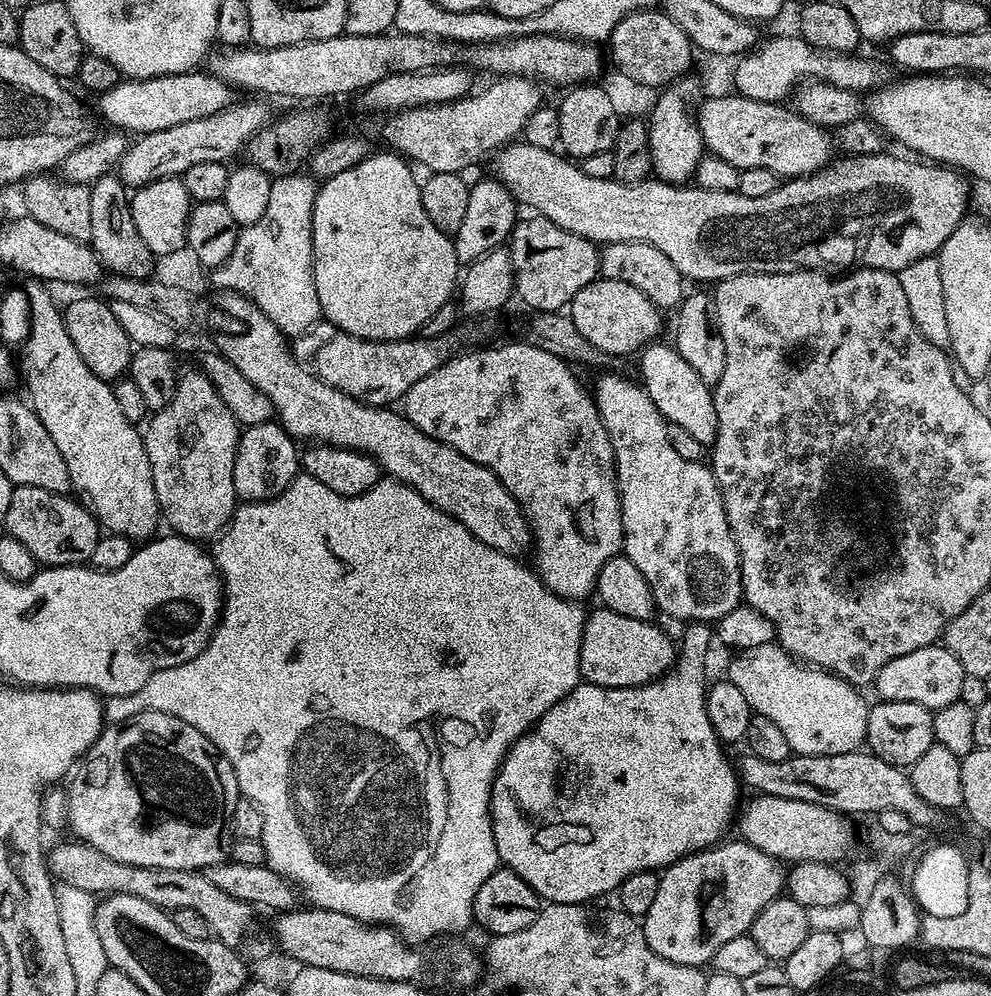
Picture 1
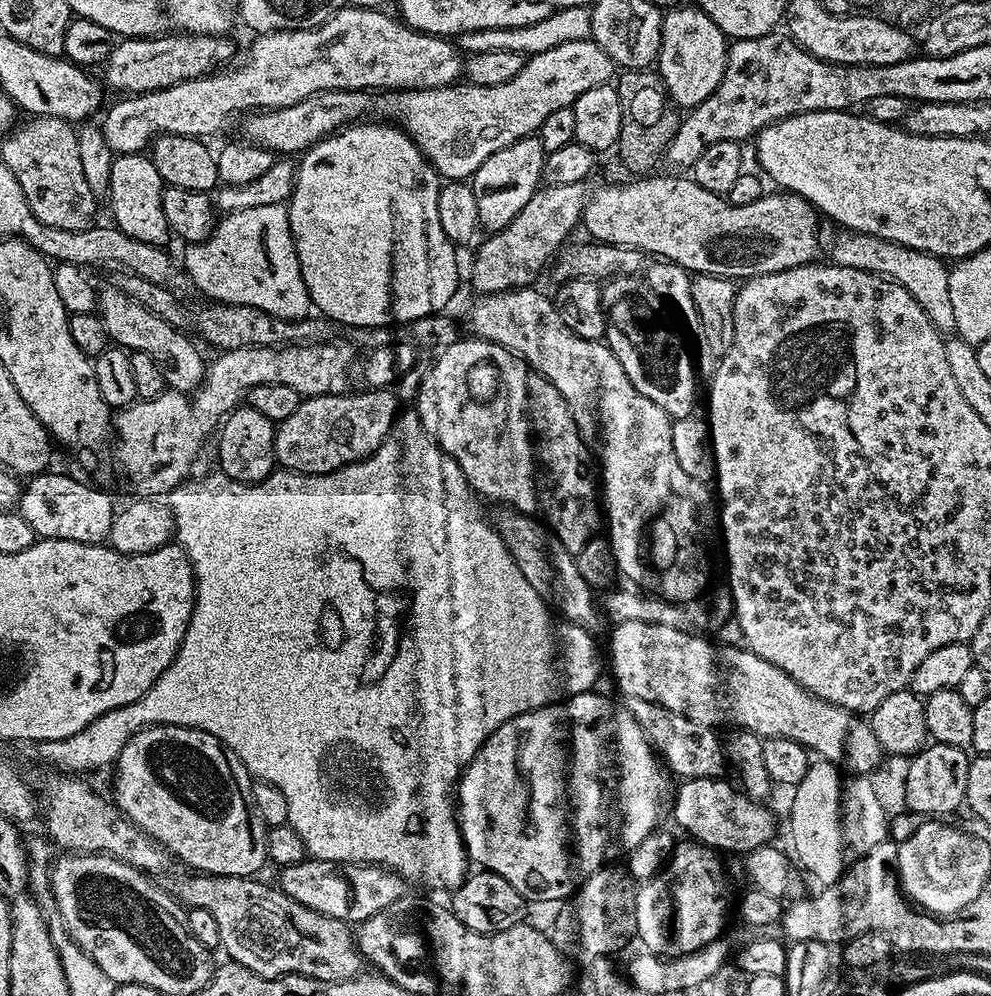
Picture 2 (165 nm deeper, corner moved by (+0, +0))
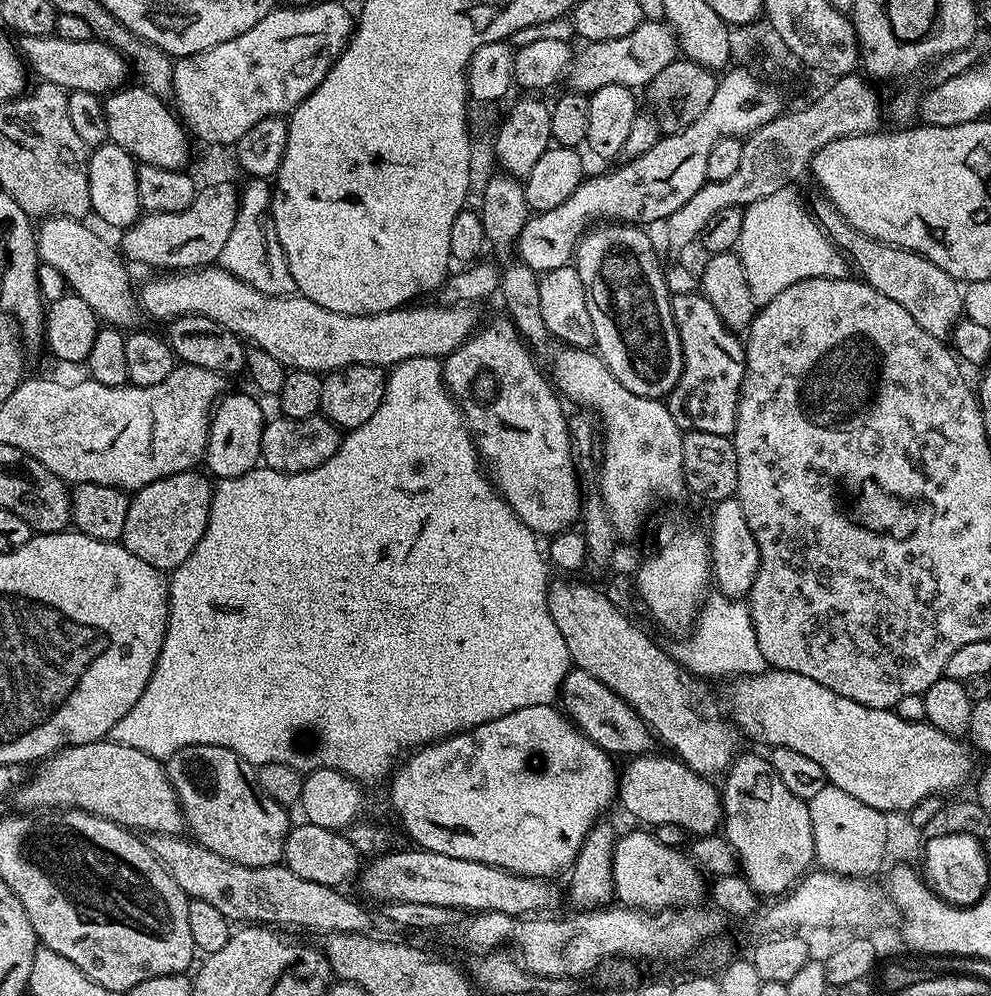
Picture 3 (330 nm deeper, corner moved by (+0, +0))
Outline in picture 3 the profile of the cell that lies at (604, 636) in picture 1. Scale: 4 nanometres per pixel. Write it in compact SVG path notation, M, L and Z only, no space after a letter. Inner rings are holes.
M765 670L758 675L741 677L736 682L731 715L737 729L747 739L749 736L760 744L783 746L806 754L806 758L822 766L829 785L852 794L880 812L911 813L912 808L928 795L937 795L942 790L952 792L973 779L973 749L963 739L946 734L924 720L907 720L896 710L867 708L858 702L850 702L850 698L826 690L822 682L806 678L806 674Z

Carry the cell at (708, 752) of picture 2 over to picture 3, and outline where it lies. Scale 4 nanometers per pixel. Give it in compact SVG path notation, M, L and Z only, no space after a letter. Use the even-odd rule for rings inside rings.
M573 667L565 674L558 704L564 715L579 728L580 732L586 734L590 742L594 742L606 753L631 758L653 751L654 737L648 729L648 723L621 696L614 694L610 686L598 682L598 678L586 674L586 670Z

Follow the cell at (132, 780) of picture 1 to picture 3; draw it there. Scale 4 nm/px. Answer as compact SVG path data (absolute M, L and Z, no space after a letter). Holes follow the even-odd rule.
M199 744L182 746L167 757L166 767L187 831L197 844L238 862L238 866L270 868L283 861L289 809L260 789L253 765L229 748Z

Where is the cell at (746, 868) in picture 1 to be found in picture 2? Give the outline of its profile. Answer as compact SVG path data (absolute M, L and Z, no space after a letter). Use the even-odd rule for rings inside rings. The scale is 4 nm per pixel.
M695 842L681 843L676 851L672 853L672 857L668 860L667 866L656 875L652 880L645 880L637 887L637 930L636 936L638 940L644 943L643 947L649 952L653 952L656 956L671 958L673 956L685 956L686 954L694 954L694 950L702 950L702 946L706 946L710 942L721 939L724 928L724 864L721 853L719 851L707 848L705 844Z

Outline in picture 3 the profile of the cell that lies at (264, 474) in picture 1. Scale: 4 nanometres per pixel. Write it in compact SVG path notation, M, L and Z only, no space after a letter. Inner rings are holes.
M244 392L225 395L217 403L212 413L212 424L208 428L208 445L203 458L203 463L208 464L207 471L213 477L229 480L257 467L261 463L262 430L265 423L266 415L254 397Z

